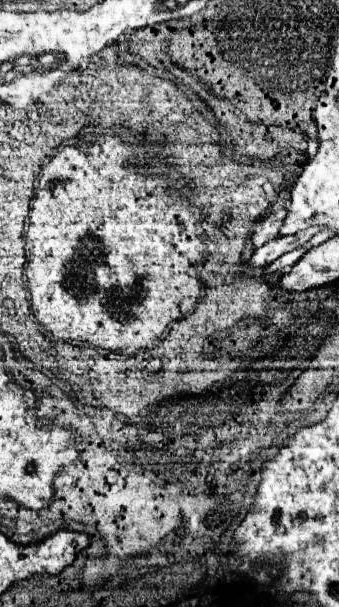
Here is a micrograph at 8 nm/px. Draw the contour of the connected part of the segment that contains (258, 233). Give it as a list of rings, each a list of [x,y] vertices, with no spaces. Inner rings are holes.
[[[278,210],[262,220],[258,220],[258,224],[254,226],[254,232],[252,232],[252,242],[254,242],[254,248],[262,246],[264,242],[272,240],[278,236],[282,224],[284,224],[284,218],[286,218],[286,210]]]

